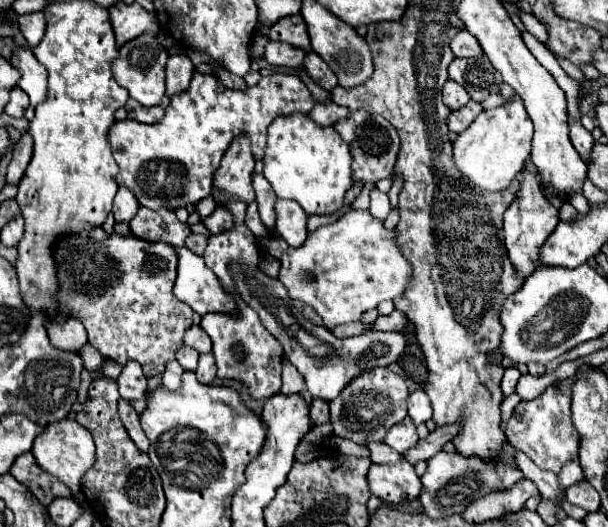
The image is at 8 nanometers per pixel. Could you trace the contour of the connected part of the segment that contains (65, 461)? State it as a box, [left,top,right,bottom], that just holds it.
[32,417,94,497]

